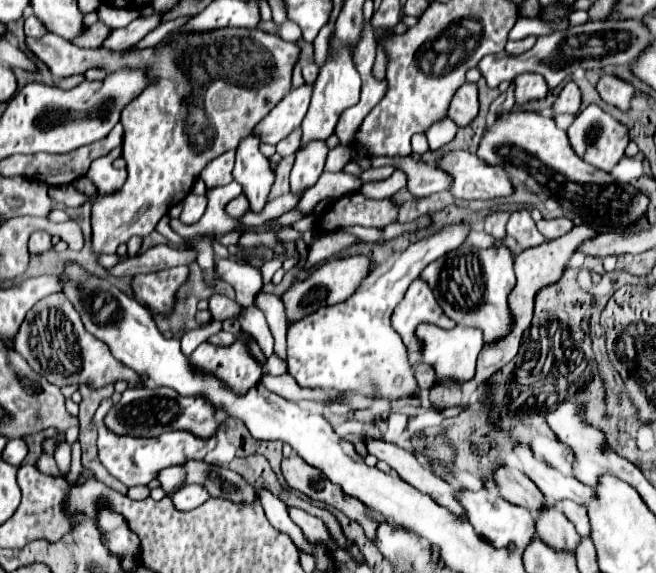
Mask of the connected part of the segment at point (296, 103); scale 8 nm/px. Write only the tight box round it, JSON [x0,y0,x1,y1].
[252,83,312,145]

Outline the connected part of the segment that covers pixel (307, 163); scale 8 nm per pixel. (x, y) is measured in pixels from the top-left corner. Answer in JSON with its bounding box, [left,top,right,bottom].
[290,141,328,193]

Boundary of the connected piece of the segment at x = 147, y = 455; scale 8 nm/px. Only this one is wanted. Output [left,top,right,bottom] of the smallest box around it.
[98,425,216,487]

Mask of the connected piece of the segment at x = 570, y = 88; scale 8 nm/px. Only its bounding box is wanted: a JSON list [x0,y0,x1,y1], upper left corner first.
[552,81,580,115]

